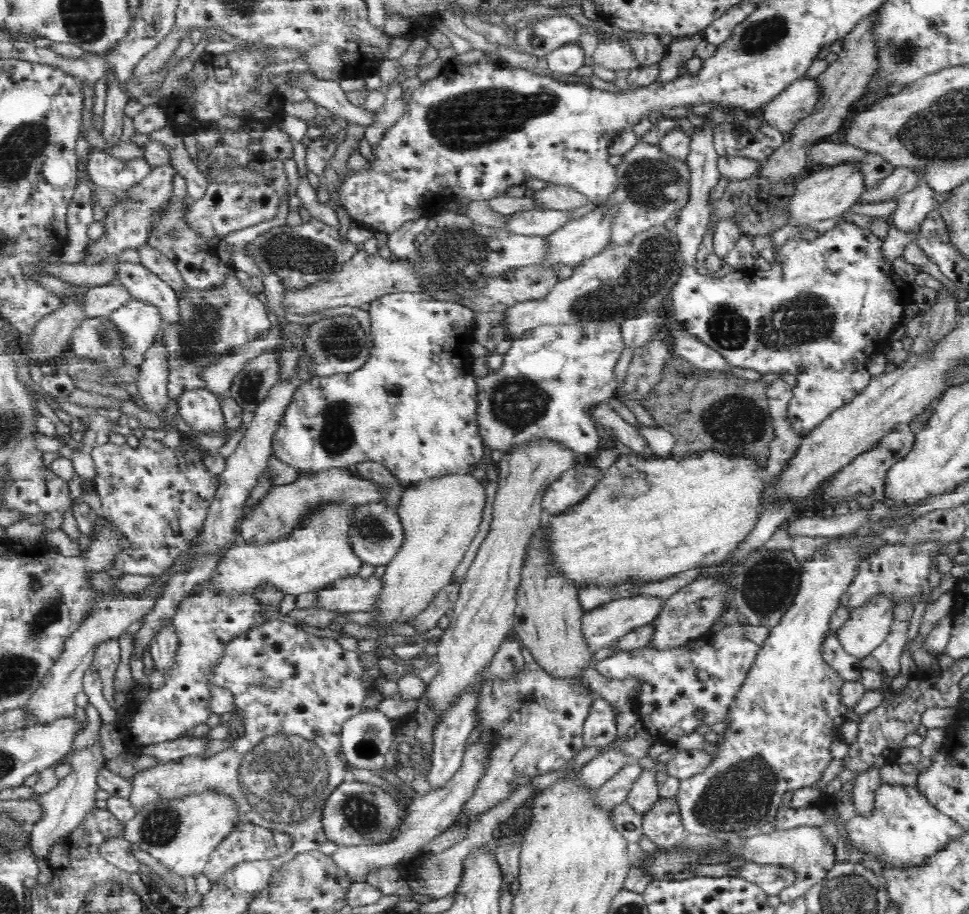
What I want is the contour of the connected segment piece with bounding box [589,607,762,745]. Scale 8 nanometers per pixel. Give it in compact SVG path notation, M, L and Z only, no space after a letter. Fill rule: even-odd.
M731 607L718 620L718 622L725 624L725 628L718 633L708 633L694 642L675 647L658 649L652 645L646 645L632 650L620 651L604 658L604 660L596 660L592 656L589 660L589 667L609 679L640 677L644 684L640 689L637 705L639 720L644 728L654 736L656 743L671 745L678 742L680 738L684 738L684 734L686 736L694 734L698 730L698 726L702 726L702 724L712 726L716 722L724 722L731 709L737 704L744 680L746 680L750 668L754 666L756 656L762 650L762 645L748 640L740 618L741 614L737 609ZM698 710L704 712L704 718L701 720L696 717Z

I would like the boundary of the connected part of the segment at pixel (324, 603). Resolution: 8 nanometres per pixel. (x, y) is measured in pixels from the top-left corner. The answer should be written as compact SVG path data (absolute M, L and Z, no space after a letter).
M357 575L337 580L319 590L315 607L340 613L372 613L379 604L383 587L383 578L378 576L364 579Z

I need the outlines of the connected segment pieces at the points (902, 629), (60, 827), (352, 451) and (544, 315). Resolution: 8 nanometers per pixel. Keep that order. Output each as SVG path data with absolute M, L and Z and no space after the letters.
M910 620L894 622L891 627L891 632L884 640L884 643L871 652L886 673L887 679L883 680L885 686L890 687L891 678L900 671L900 654L903 652L908 630L910 630Z
M96 742L93 746L86 749L73 751L70 766L72 772L66 775L62 780L57 782L57 786L33 799L42 809L42 816L38 822L35 822L30 829L33 841L33 850L38 860L47 860L47 852L64 836L66 833L72 832L85 814L94 806L96 802L96 791L98 790L96 782L96 773L99 768L104 767L104 756L101 753L102 746L100 742Z
M394 292L394 294L381 296L369 303L369 314L370 336L372 336L374 346L369 352L369 358L364 366L352 374L314 376L300 384L292 393L284 416L280 419L278 430L273 438L272 454L300 469L302 474L315 473L327 468L342 467L346 469L364 461L374 461L382 463L404 485L442 473L468 473L472 466L482 465L485 445L482 435L480 435L480 425L478 425L478 381L472 372L475 358L469 351L474 342L474 330L476 330L475 312L460 303L427 298L426 294L422 292Z
M652 226L636 233L625 243L608 243L600 252L574 267L569 278L564 278L538 300L527 300L510 306L506 313L508 340L520 338L528 330L540 325L621 325L628 318L640 318L644 313L662 307L676 287L686 259L676 230L666 226Z

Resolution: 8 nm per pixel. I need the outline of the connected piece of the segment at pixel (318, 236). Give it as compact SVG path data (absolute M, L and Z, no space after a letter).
M310 216L300 226L274 226L268 232L260 234L254 240L246 244L248 256L259 270L259 276L273 274L280 279L281 286L285 290L304 290L308 286L314 286L323 280L332 278L336 272L340 272L345 262L348 262L357 250L357 245L344 240L342 244L338 229L316 220Z

